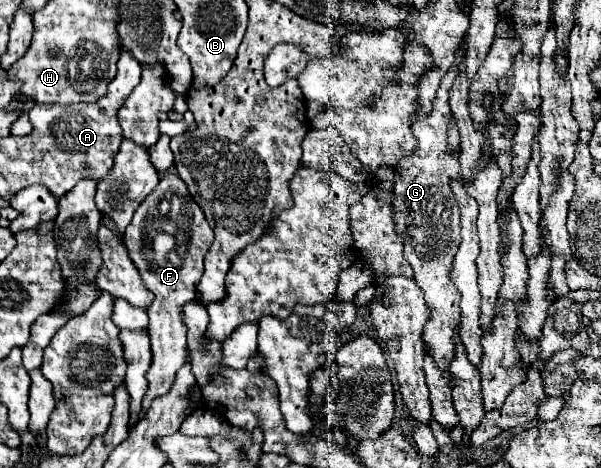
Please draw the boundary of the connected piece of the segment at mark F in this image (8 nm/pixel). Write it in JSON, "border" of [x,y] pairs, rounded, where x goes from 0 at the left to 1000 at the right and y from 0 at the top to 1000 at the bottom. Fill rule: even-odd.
{"border":[[[290,359],[266,368],[263,397],[253,406],[253,415],[243,419],[243,427],[223,453],[223,466],[206,496],[206,526],[216,543],[216,556],[236,585],[236,607],[250,615],[250,624],[256,628],[256,645],[250,645],[250,654],[243,658],[243,671],[250,679],[246,709],[256,774],[243,799],[246,838],[236,859],[236,885],[250,872],[250,859],[256,850],[283,833],[293,795],[300,791],[300,782],[309,778],[309,697],[303,688],[300,654],[323,641],[326,607],[339,577],[339,547],[349,534],[353,509],[356,500],[339,466],[339,453],[316,419],[296,368]],[[256,496],[283,500],[290,504],[290,513],[273,513],[270,521],[263,521],[263,513],[243,513],[243,504]]]}

